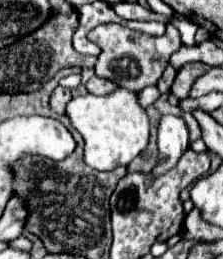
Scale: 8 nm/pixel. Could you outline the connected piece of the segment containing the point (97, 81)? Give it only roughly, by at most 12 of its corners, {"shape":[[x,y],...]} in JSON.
{"shape":[[93,75],[85,83],[93,95],[105,95],[115,89],[115,83]]}

